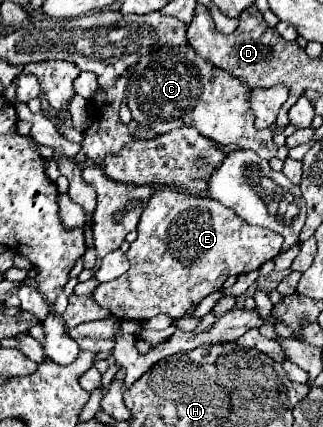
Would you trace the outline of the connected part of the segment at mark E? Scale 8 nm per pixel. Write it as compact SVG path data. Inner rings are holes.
M161 187L149 199L139 225L139 237L131 243L127 259L131 267L125 275L99 283L93 301L107 307L117 319L147 321L159 313L181 317L191 303L199 303L209 293L223 287L229 275L259 269L265 261L279 255L283 237L275 231L247 225L233 209L209 197L179 193Z

